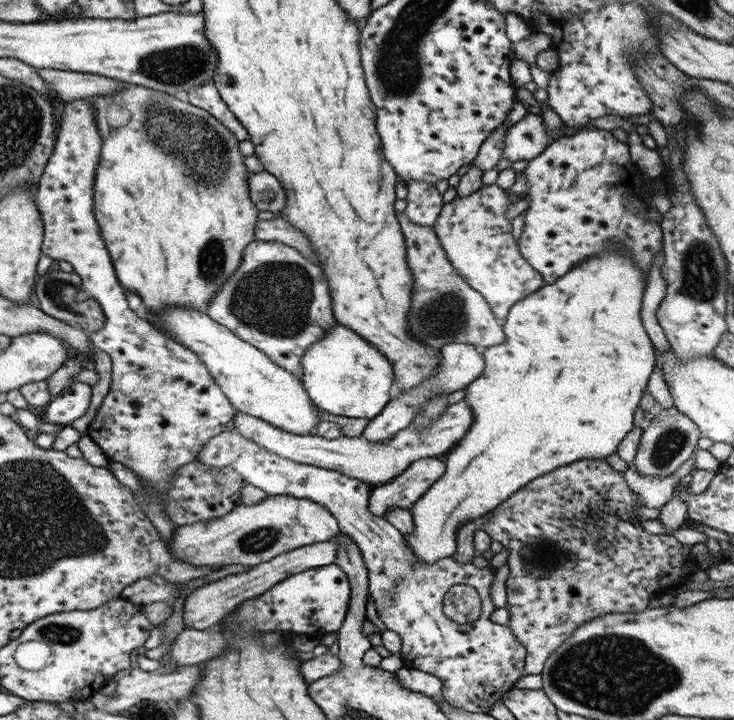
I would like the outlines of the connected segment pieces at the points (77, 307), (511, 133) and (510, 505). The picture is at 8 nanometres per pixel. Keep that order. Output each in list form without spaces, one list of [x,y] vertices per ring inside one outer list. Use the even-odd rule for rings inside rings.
[[[58,269],[51,272],[47,270],[41,277],[37,277],[32,293],[37,296],[39,301],[38,309],[43,314],[56,318],[61,322],[69,323],[72,326],[77,326],[81,330],[90,333],[99,330],[105,318],[95,300],[87,299],[83,300],[83,302],[75,302],[75,291],[77,291],[79,283],[81,283],[80,278],[73,271],[63,272]]]
[[[528,113],[507,127],[503,135],[501,156],[509,162],[531,160],[559,136],[545,129],[541,116]]]
[[[581,459],[565,466],[559,466],[555,470],[551,470],[551,473],[542,475],[541,477],[535,478],[530,481],[526,486],[513,492],[507,500],[497,505],[491,513],[489,521],[485,524],[481,524],[482,530],[489,536],[490,540],[495,540],[501,544],[503,550],[507,550],[507,568],[509,569],[508,575],[506,576],[504,585],[506,592],[506,603],[504,605],[509,612],[509,619],[506,628],[509,628],[513,633],[513,636],[519,640],[521,646],[525,650],[524,658],[524,674],[540,674],[543,670],[543,663],[549,653],[559,646],[563,640],[567,639],[573,630],[577,629],[583,622],[592,620],[597,616],[601,616],[605,613],[623,613],[633,611],[642,611],[647,609],[647,604],[650,600],[658,599],[663,594],[673,594],[679,586],[685,585],[691,587],[691,581],[689,576],[685,572],[687,566],[693,564],[690,556],[683,554],[683,546],[671,535],[667,533],[661,534],[649,534],[641,527],[641,521],[637,514],[633,512],[635,508],[641,508],[641,501],[639,497],[630,490],[630,487],[624,482],[621,474],[612,470],[605,459]],[[587,528],[599,528],[603,530],[603,538],[593,538],[593,534],[587,534]]]

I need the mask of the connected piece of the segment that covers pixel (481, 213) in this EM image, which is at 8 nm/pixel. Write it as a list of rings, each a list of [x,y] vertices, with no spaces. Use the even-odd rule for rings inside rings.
[[[495,183],[481,186],[467,196],[457,196],[442,204],[432,226],[439,246],[445,251],[445,257],[455,273],[485,299],[495,318],[505,318],[513,303],[543,286],[539,273],[519,254],[517,240],[511,235],[511,220],[504,216],[515,198],[518,197],[509,189],[502,189]]]

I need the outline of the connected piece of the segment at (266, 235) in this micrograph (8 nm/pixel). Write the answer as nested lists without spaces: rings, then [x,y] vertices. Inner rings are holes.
[[[277,217],[270,220],[257,220],[255,224],[255,232],[253,232],[254,240],[275,241],[286,244],[295,248],[303,258],[307,258],[309,262],[317,265],[317,255],[313,253],[309,239],[295,229],[287,219]]]

